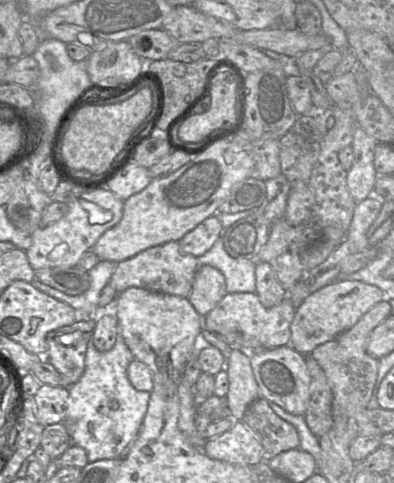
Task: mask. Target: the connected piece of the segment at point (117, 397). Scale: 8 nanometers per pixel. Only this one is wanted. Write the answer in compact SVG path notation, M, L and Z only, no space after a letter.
M120 332L113 348L107 352L98 351L90 339L84 373L69 387L64 423L73 445L86 451L90 463L121 457L139 434L148 409L150 392L138 391L130 383L127 367L133 359Z

